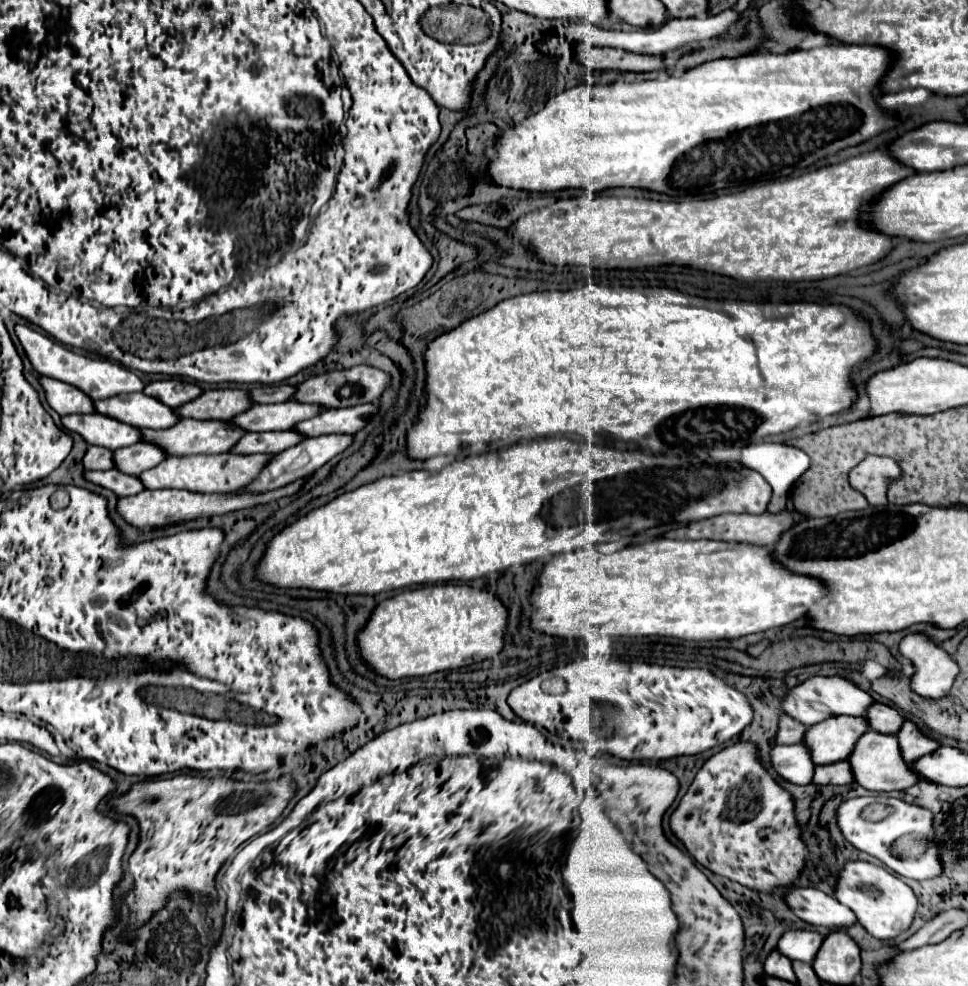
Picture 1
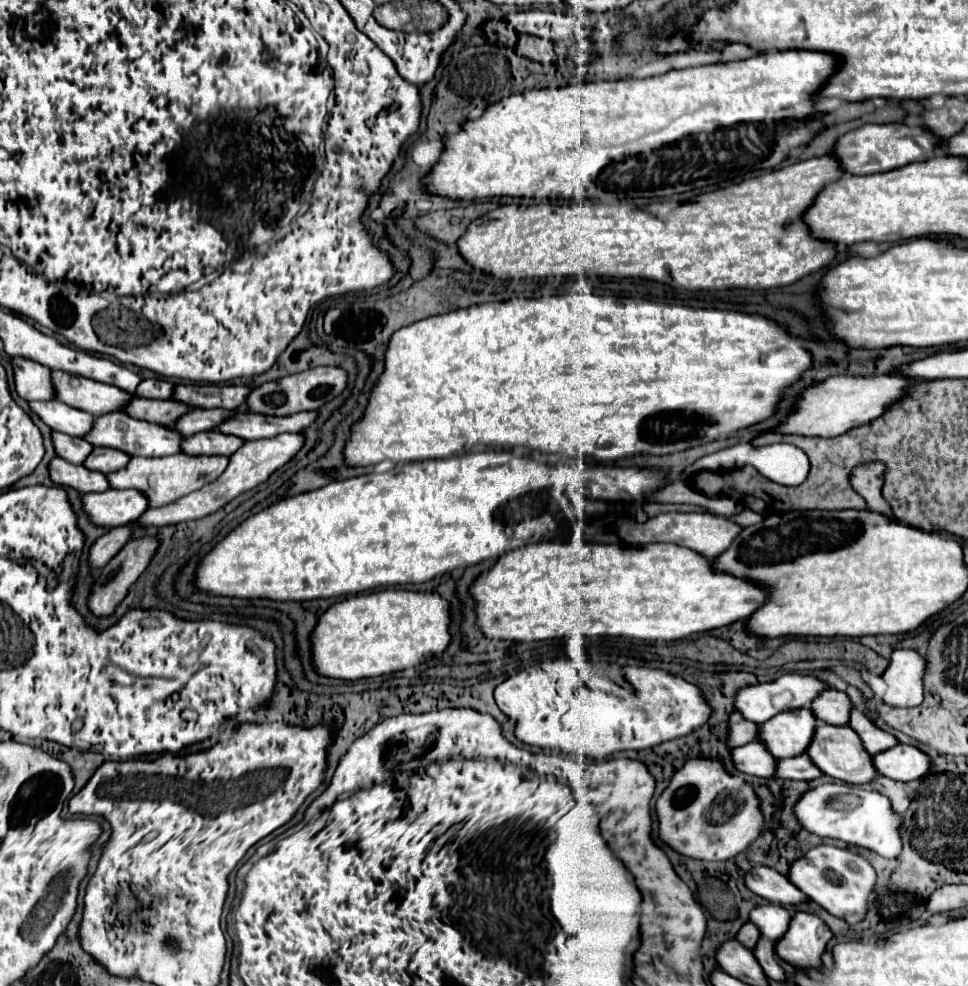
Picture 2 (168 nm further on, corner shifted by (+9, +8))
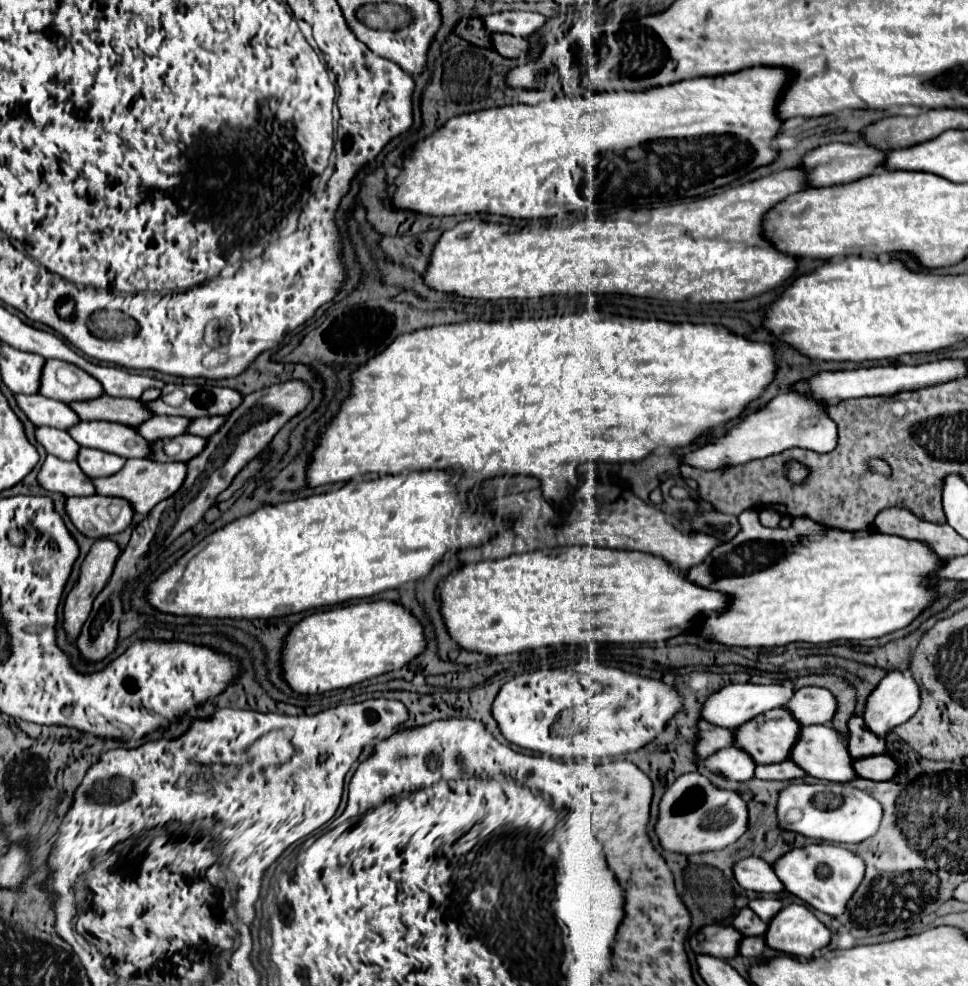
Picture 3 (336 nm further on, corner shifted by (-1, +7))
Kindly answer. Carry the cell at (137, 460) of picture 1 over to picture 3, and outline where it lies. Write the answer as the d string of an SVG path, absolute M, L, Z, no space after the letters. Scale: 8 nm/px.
M81 448L81 452L77 454L77 464L89 478L99 478L119 472L125 464L125 458L93 448Z

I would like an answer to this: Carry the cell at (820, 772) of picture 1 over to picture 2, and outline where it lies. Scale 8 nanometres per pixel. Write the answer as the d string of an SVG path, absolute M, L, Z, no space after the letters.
M797 755L793 759L783 759L777 765L777 777L793 781L813 781L821 777L823 771L811 761L809 755Z

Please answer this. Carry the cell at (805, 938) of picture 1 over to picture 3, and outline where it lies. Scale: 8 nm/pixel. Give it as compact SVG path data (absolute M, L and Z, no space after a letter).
M755 898L749 902L749 908L765 922L769 922L769 918L783 908L783 902L781 900L775 900L775 898Z

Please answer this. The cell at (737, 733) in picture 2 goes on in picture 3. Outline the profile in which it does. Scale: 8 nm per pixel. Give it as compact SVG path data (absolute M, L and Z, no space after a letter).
M705 720L697 722L697 728L699 728L697 756L701 756L701 758L707 758L707 756L715 754L717 750L721 750L721 748L725 748L729 744L735 744L735 738L733 738L731 730L707 724Z

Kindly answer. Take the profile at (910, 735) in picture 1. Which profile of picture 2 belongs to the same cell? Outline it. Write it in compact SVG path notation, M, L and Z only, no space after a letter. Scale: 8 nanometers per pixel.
M853 711L851 713L851 723L849 727L853 727L857 731L857 735L861 737L865 749L875 755L879 751L885 751L885 749L891 749L893 745L897 745L897 737L893 737L891 733L883 731L881 727L875 725L875 721L871 721L865 713L861 711Z

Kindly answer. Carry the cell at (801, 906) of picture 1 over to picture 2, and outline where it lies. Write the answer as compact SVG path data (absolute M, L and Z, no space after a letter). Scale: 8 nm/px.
M769 867L751 869L745 877L745 883L753 893L775 905L801 905L811 901L785 875Z

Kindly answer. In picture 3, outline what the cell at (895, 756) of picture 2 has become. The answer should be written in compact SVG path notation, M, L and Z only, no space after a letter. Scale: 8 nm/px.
M879 754L879 756L867 756L867 758L859 758L853 760L853 770L857 772L859 778L867 778L867 780L891 780L899 766L895 760L891 760L891 756L887 754Z

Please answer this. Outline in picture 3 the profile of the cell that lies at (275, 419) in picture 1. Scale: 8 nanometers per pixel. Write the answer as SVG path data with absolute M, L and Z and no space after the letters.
M151 416L149 420L145 420L145 424L137 426L137 434L141 434L149 442L165 440L185 434L187 424L189 418L181 418L181 416Z

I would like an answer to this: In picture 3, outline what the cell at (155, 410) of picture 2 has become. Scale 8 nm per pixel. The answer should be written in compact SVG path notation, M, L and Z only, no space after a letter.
M105 394L93 400L73 402L69 404L69 408L79 416L79 420L107 420L125 426L137 426L151 416L151 412L145 408L141 400L111 398Z

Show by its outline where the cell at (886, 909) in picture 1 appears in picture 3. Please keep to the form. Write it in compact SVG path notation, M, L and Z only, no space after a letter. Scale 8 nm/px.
M809 844L783 854L775 864L773 872L783 882L785 890L807 902L819 912L839 916L845 912L849 896L857 890L863 880L865 864L859 856L835 844Z

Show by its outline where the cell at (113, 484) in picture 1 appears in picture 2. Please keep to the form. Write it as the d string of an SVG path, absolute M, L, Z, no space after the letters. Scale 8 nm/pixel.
M55 457L49 463L51 479L61 485L61 487L75 487L81 493L91 493L91 491L107 491L111 489L111 483L107 483L107 475L99 471L91 471L83 465L73 465L67 463L61 457Z

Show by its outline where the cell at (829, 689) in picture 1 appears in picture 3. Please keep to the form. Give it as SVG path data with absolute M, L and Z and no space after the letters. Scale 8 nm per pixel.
M727 684L721 690L713 692L713 696L709 696L709 700L705 700L705 704L701 706L701 720L733 730L741 724L745 724L747 720L751 720L753 716L759 716L767 710L785 706L787 700L791 698L793 690L789 686L783 684L769 684L769 686L761 686L761 684Z

